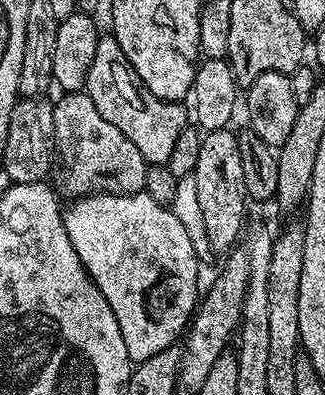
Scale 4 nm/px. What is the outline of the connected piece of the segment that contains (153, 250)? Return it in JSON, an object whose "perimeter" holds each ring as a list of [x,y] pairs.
{"perimeter":[[[144,192],[140,194],[88,194],[85,198],[71,201],[68,209],[63,213],[62,219],[64,228],[68,232],[68,240],[72,240],[72,248],[76,248],[76,256],[80,256],[88,276],[94,281],[96,288],[100,288],[104,300],[108,300],[108,304],[116,316],[116,324],[120,324],[120,336],[124,336],[124,348],[128,348],[131,363],[137,364],[148,360],[148,356],[156,356],[156,352],[164,352],[164,348],[175,345],[189,327],[190,319],[193,318],[200,301],[200,286],[198,290],[200,263],[192,248],[192,240],[188,240],[188,231],[184,229],[184,224],[180,224],[180,220],[176,220],[174,211],[168,206],[156,204],[156,200],[152,200],[152,196],[148,196]]]}

